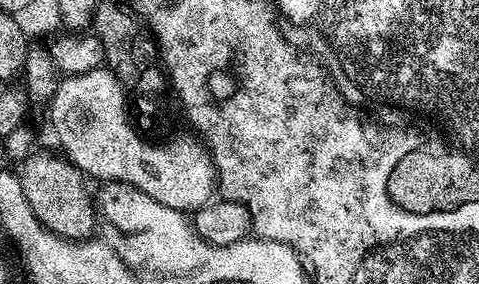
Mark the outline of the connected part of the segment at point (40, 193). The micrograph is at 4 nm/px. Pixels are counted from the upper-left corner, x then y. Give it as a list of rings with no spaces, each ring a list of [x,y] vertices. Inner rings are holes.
[[[33,152],[23,162],[24,173],[20,177],[22,191],[34,207],[34,215],[38,215],[41,224],[61,237],[63,241],[86,241],[98,229],[98,213],[94,208],[94,201],[88,198],[88,189],[84,186],[85,174],[76,168],[71,160],[63,156],[55,157],[52,153]]]

